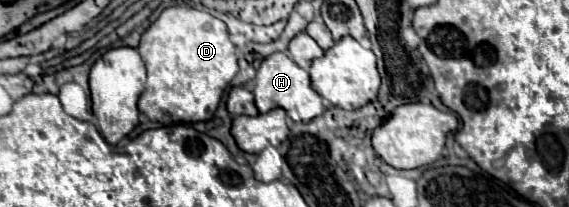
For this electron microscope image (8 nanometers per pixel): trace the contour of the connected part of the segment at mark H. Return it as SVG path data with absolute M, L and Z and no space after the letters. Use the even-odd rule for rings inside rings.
M275 52L261 62L255 76L253 94L255 94L255 106L259 108L259 112L269 112L271 108L277 106L277 108L283 108L287 116L293 118L295 122L309 122L325 112L321 96L311 90L309 72L299 68L285 52Z

